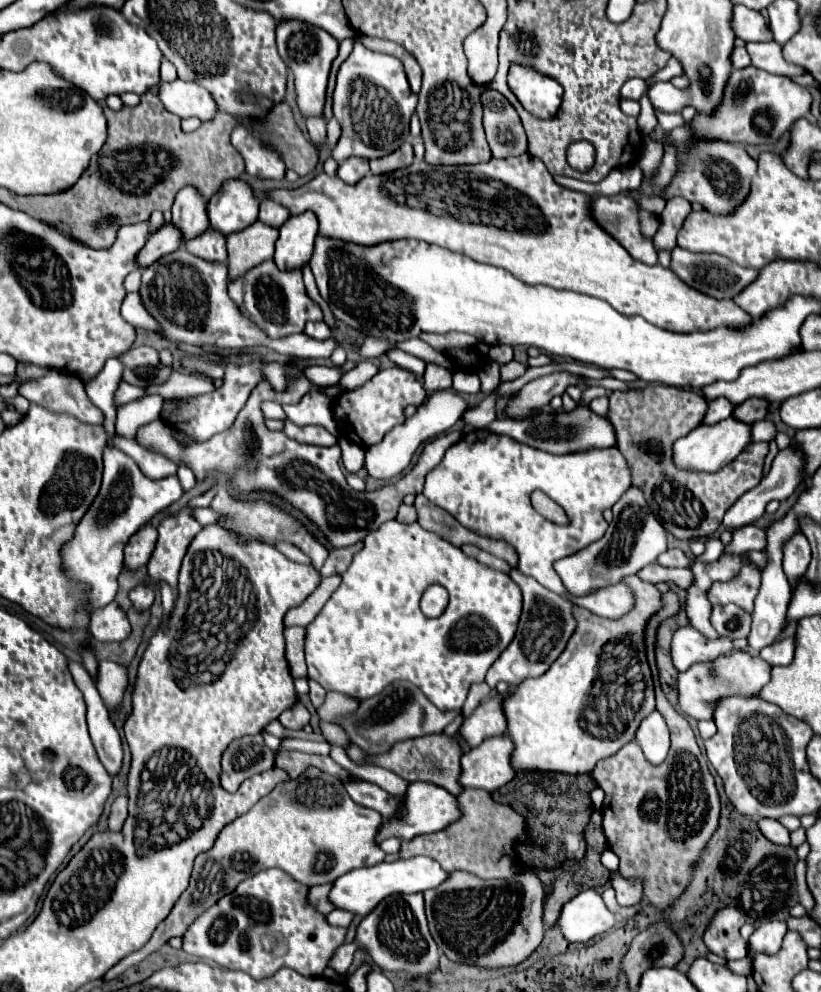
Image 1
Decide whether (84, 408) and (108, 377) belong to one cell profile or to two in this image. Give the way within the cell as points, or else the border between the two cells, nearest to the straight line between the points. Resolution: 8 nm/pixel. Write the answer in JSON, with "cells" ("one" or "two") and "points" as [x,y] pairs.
{"cells":"two","points":[[85,384],[85,390],[88,394],[88,397],[94,402],[94,405],[97,405],[102,410],[102,413],[104,413],[105,421],[102,427]]}

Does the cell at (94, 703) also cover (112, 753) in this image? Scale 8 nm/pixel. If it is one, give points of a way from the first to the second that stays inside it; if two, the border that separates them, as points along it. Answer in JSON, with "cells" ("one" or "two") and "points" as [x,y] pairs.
{"cells":"one","points":[[93,720],[114,742]]}

